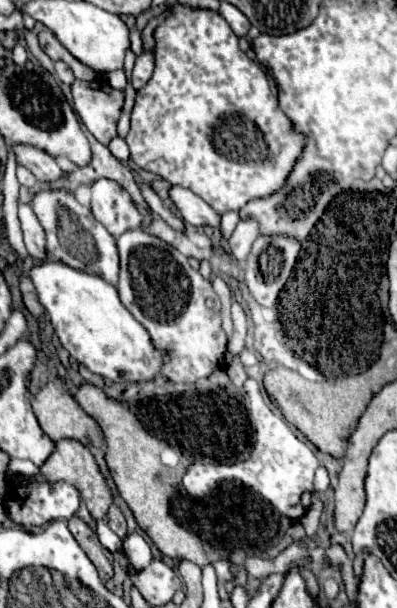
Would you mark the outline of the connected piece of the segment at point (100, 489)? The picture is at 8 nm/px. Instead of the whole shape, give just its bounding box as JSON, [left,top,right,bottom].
[20,440,112,520]

